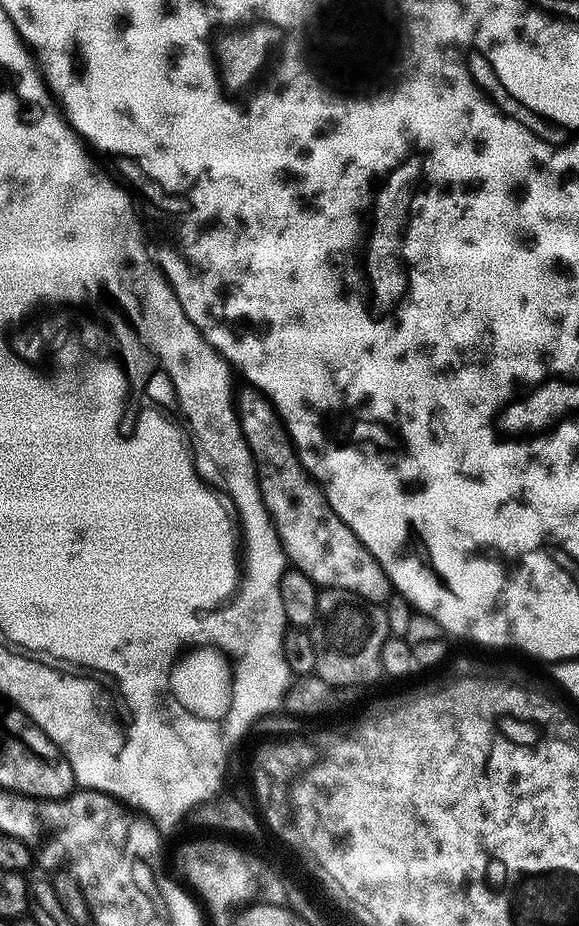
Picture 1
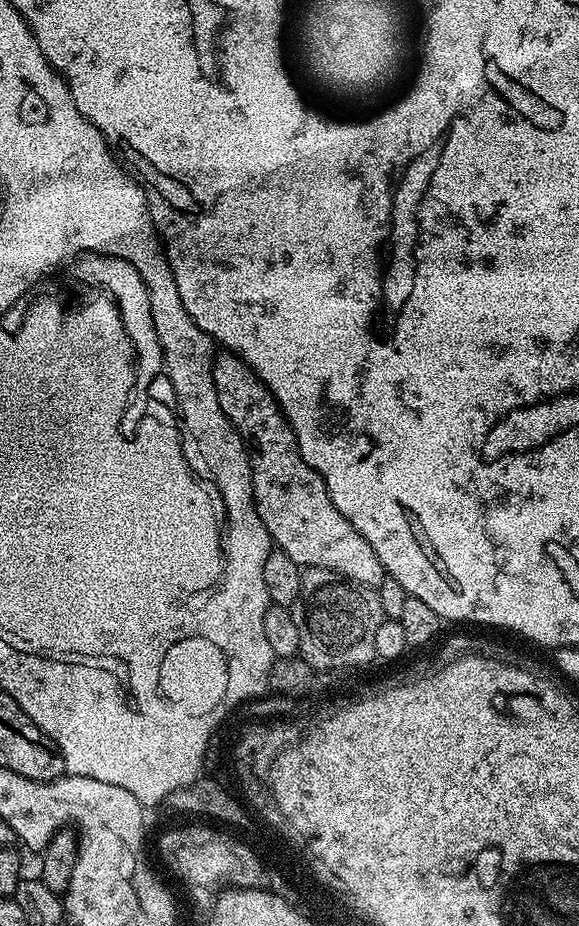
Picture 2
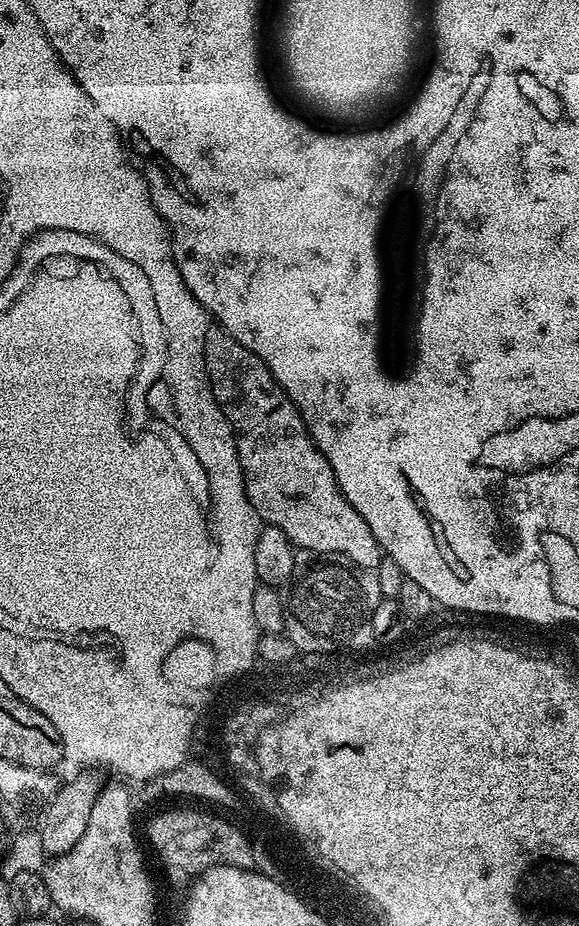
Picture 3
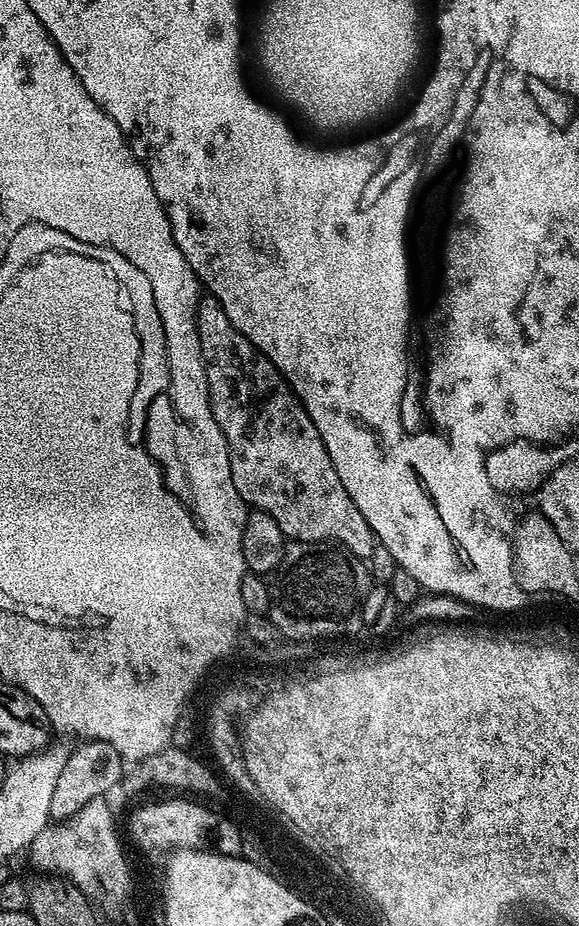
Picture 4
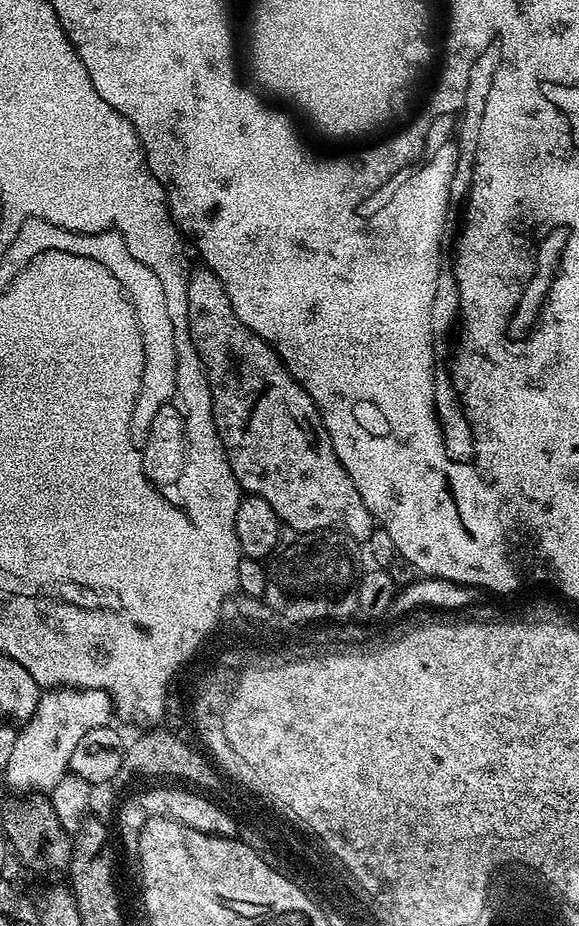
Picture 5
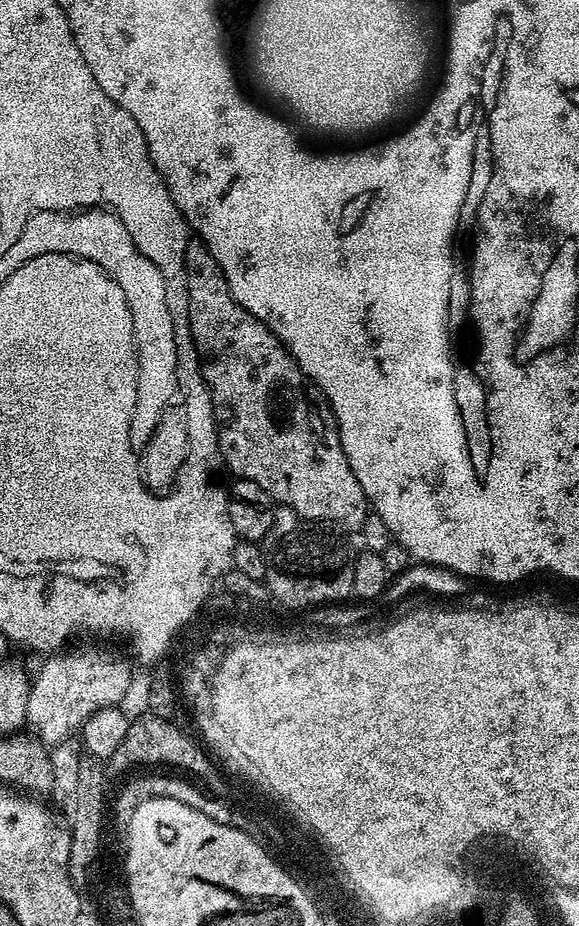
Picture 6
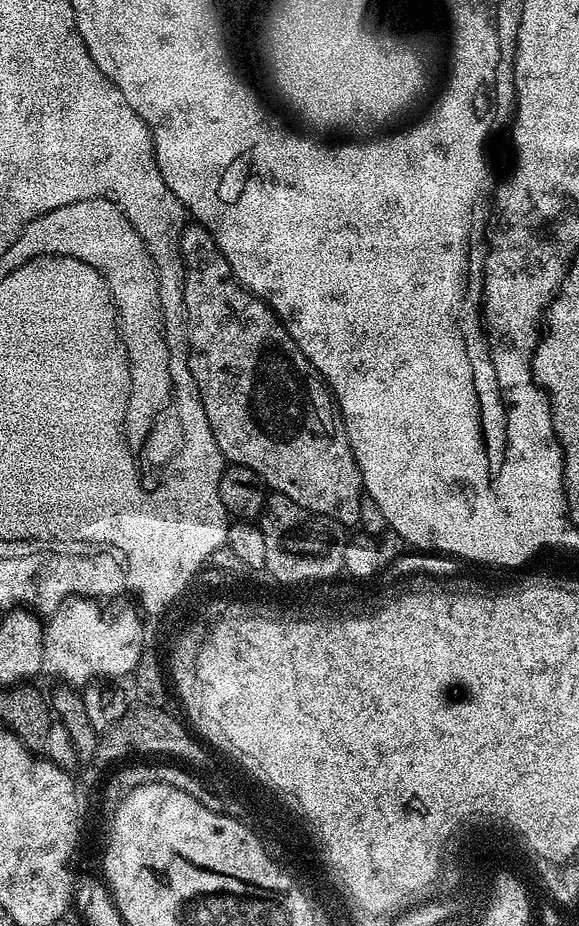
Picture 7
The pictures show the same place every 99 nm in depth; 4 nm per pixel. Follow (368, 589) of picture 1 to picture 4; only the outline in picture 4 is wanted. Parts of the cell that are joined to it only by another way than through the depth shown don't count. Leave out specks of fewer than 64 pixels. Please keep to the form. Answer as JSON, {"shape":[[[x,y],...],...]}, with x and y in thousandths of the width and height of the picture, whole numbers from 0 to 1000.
{"shape":[[[352,317],[352,321],[345,324],[345,329],[342,329],[340,333],[337,329],[335,360],[345,370],[349,387],[352,388],[352,398],[356,400],[356,408],[359,409],[363,443],[370,447],[370,456],[377,460],[377,464],[383,464],[383,469],[394,478],[397,512],[401,513],[401,519],[411,529],[415,539],[421,541],[423,545],[434,546],[437,550],[466,555],[466,559],[473,559],[473,564],[480,564],[480,568],[499,584],[558,583],[561,585],[585,585],[608,597],[610,602],[641,602],[646,591],[644,572],[632,564],[632,559],[625,559],[625,551],[618,551],[618,546],[611,546],[604,533],[598,533],[598,525],[591,525],[591,516],[584,516],[584,508],[577,508],[577,499],[570,499],[570,490],[563,486],[563,482],[556,477],[556,473],[535,451],[535,447],[528,447],[528,443],[518,437],[518,431],[515,431],[509,423],[504,422],[504,416],[499,415],[497,411],[491,409],[491,405],[487,405],[461,387],[444,380],[434,369],[404,353],[394,340],[387,338],[387,332],[383,332],[378,324],[364,317]]]}

